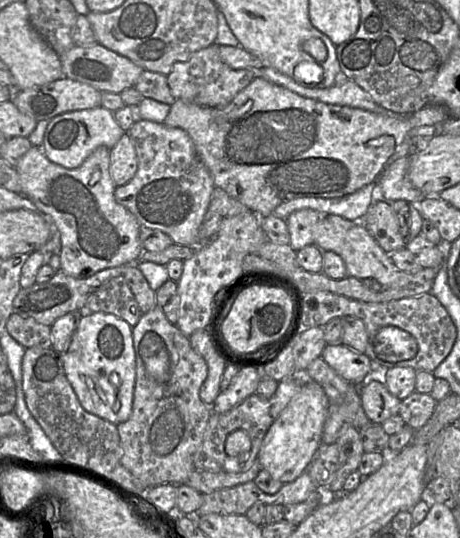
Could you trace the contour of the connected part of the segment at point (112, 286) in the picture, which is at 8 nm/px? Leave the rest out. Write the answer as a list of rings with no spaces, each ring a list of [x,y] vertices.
[[[122,275],[113,277],[100,285],[90,294],[85,306],[81,310],[75,311],[82,311],[83,315],[84,313],[93,313],[99,311],[110,313],[120,319],[125,320],[131,325],[131,327],[133,327],[139,321],[141,315],[143,314],[134,294]]]

